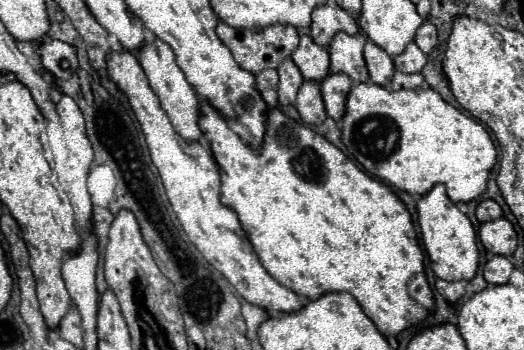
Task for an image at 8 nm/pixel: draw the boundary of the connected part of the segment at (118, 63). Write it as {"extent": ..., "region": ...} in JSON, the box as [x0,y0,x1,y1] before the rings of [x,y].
{"extent":[106,50,302,312],"region":[[[130,50],[124,52],[110,52],[106,56],[108,62],[108,74],[116,82],[116,86],[128,96],[128,102],[134,110],[134,116],[138,118],[144,140],[148,144],[148,152],[152,158],[152,164],[158,168],[162,176],[162,184],[166,188],[168,200],[172,204],[172,210],[186,232],[188,240],[200,250],[200,254],[226,276],[226,280],[236,288],[236,292],[248,300],[250,304],[256,304],[260,308],[272,308],[278,312],[292,312],[302,306],[302,300],[296,292],[290,288],[284,288],[280,282],[276,282],[262,266],[258,256],[253,250],[248,237],[238,216],[232,208],[220,202],[220,170],[216,160],[212,158],[210,150],[202,146],[200,142],[188,142],[184,140],[170,124],[166,112],[160,108],[158,96],[152,92],[144,70],[140,68],[136,54]]]}

